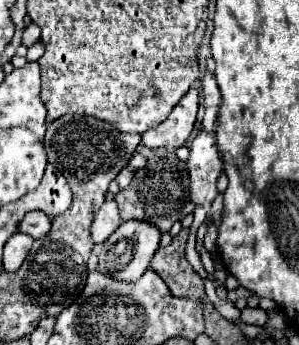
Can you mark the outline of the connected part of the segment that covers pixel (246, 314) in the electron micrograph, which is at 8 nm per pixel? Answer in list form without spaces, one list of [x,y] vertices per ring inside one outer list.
[[[245,307],[241,311],[241,321],[247,323],[247,325],[257,325],[257,327],[265,327],[265,321],[267,321],[267,313],[263,309],[249,309]]]

